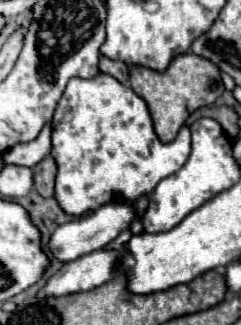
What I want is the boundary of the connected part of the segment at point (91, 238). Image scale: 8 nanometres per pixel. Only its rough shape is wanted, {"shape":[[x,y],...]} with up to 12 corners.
{"shape":[[104,204],[62,224],[50,254],[62,262],[104,248],[128,230],[136,208]]}

